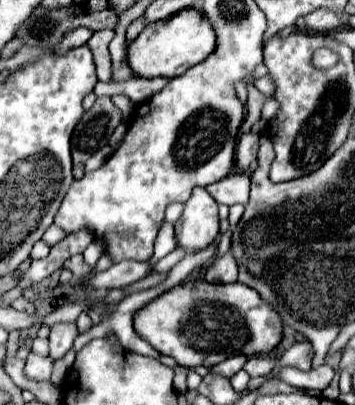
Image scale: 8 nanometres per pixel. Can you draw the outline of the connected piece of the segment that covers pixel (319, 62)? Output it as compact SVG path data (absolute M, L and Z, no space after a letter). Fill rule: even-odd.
M317 49L317 51L313 53L313 65L319 67L319 69L333 67L337 61L339 61L339 55L333 53L331 49Z

